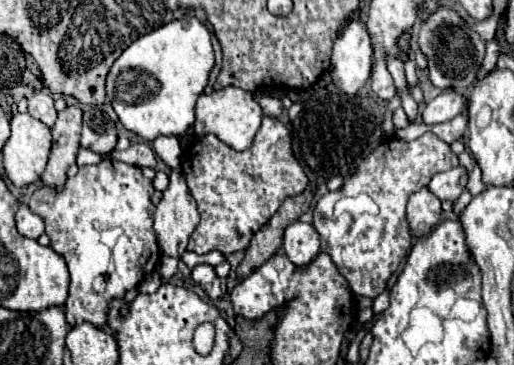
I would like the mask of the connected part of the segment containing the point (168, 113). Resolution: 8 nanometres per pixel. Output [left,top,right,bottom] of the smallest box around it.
[106,16,214,142]

